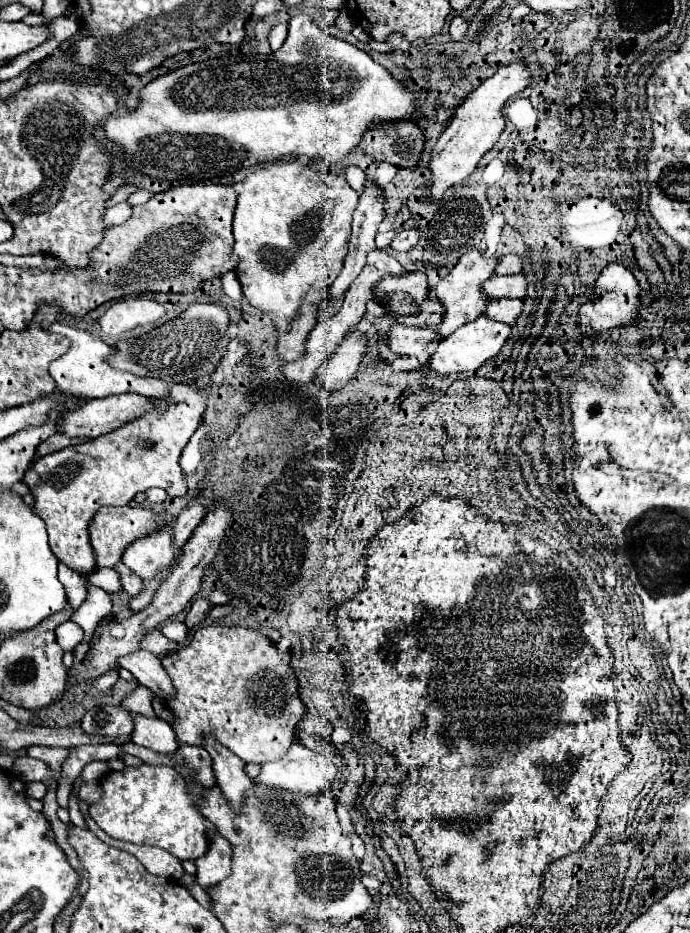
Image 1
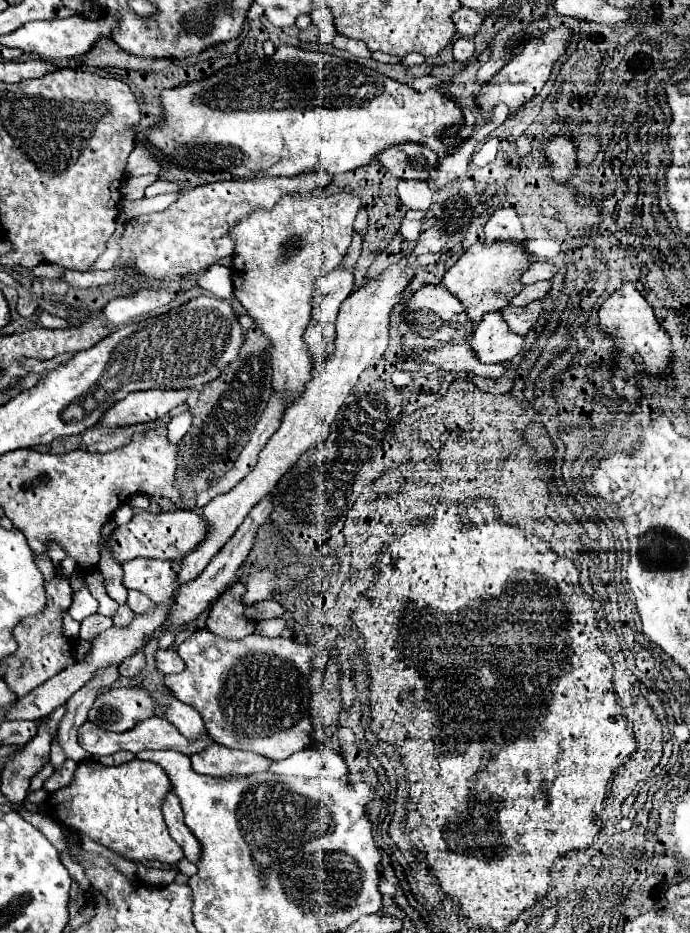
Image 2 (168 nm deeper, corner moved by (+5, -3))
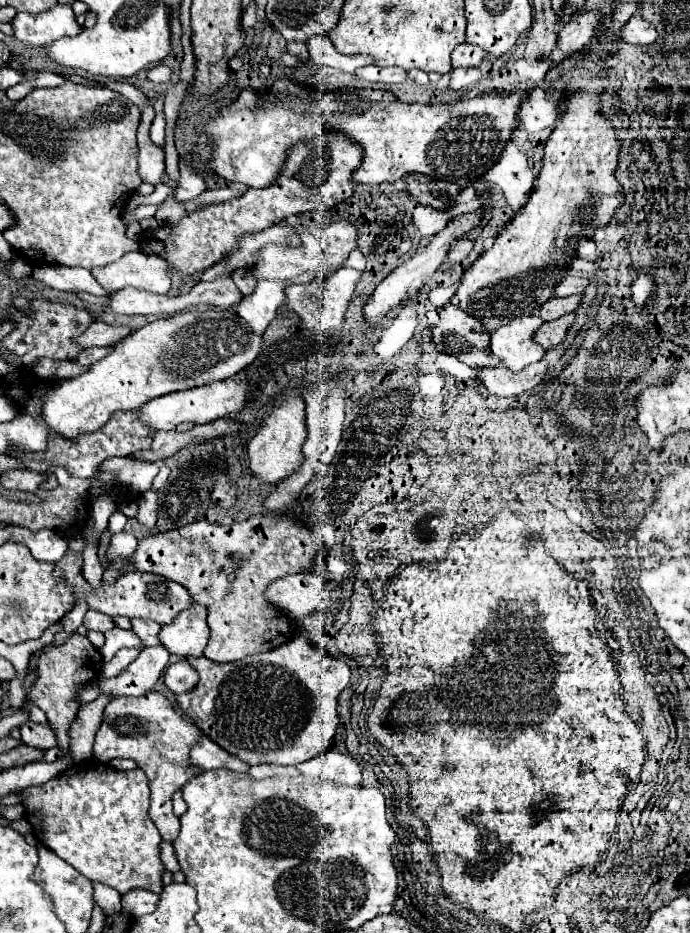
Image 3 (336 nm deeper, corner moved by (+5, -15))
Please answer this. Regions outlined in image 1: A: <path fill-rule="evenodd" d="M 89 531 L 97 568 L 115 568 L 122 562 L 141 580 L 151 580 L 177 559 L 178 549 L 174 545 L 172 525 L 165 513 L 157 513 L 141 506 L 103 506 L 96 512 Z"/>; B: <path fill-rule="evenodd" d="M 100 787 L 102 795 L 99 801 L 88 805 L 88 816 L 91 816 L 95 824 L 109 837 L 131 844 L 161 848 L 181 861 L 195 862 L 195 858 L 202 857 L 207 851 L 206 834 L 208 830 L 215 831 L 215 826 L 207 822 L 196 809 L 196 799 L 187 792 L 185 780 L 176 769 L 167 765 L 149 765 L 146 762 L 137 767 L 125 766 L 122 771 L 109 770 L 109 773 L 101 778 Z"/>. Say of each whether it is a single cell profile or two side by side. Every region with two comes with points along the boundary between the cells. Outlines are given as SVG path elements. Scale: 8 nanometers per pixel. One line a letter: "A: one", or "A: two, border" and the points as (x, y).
A: two, border (169, 524), (147, 536), (142, 536), (132, 541), (124, 549), (120, 558), (121, 561)
B: one

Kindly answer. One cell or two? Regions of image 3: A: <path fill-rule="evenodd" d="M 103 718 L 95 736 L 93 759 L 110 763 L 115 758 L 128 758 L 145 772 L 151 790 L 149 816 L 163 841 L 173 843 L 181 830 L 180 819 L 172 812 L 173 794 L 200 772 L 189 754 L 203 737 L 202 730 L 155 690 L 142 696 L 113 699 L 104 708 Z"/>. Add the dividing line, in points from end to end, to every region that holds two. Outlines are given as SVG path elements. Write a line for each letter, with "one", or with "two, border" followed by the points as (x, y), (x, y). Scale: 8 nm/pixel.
A: one

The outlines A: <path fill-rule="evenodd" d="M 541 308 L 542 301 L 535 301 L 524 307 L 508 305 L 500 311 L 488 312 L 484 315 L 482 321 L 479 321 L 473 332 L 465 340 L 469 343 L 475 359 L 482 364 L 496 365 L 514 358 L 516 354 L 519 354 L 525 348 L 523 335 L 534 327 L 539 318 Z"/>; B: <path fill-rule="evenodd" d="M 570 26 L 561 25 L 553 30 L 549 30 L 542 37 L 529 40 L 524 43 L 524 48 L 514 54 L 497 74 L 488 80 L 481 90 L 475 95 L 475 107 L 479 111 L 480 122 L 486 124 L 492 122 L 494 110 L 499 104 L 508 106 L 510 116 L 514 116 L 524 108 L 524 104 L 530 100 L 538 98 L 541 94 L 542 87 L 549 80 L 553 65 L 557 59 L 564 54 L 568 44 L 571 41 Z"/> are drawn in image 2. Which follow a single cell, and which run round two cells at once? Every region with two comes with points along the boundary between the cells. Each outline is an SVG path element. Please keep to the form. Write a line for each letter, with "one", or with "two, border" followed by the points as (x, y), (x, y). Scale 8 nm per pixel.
A: two, border (499, 311), (507, 325), (514, 332), (522, 335)
B: one

